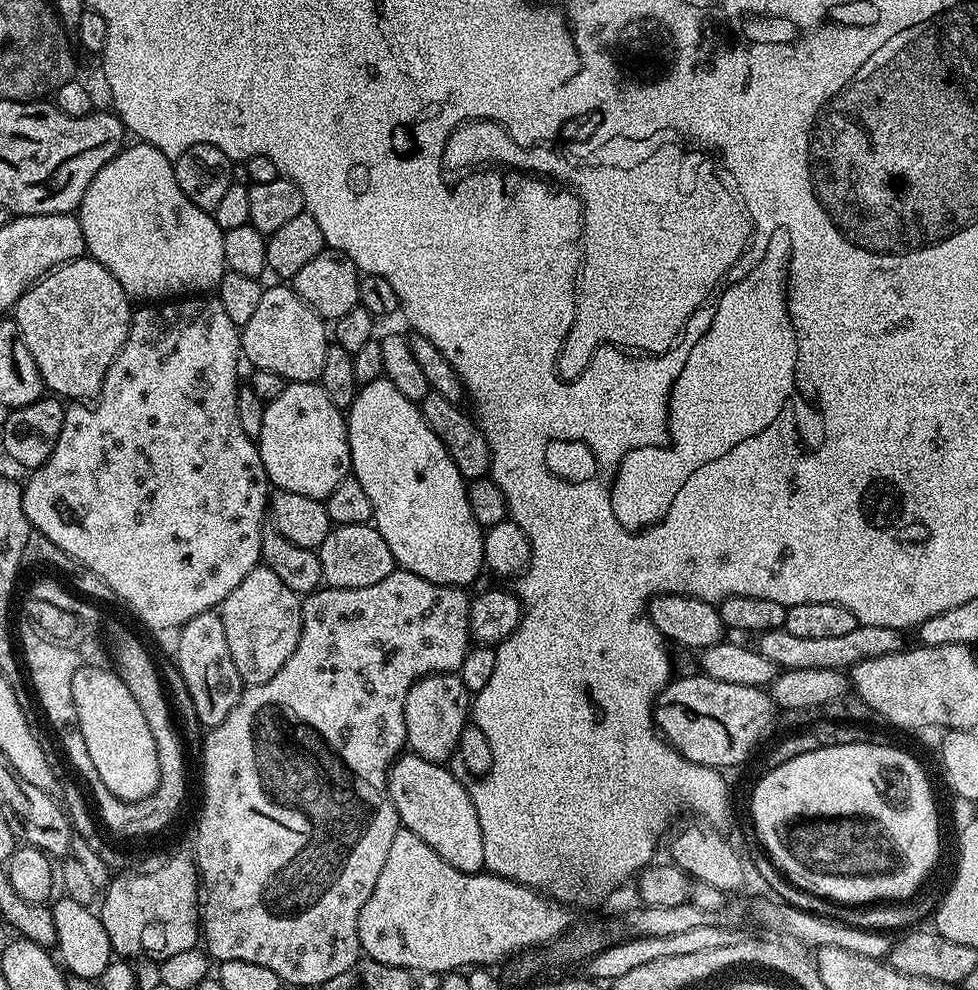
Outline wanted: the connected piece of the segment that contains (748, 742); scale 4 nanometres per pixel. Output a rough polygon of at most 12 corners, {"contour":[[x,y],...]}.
{"contour":[[673,679],[660,735],[717,770],[751,754],[774,713],[764,688]]}

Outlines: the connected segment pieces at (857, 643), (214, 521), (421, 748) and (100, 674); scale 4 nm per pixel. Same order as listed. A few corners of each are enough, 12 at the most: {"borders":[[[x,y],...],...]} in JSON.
{"borders":[[[857,623],[838,638],[759,633],[777,669],[850,670],[901,651],[899,629]],[[218,298],[137,307],[23,485],[148,628],[261,563]],[[459,675],[410,686],[407,747],[435,764],[457,755],[470,720]],[[74,674],[86,750],[110,794],[160,781],[158,750],[127,679]]]}

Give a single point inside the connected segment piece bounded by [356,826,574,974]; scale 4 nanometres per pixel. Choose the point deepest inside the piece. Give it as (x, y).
(425, 916)

